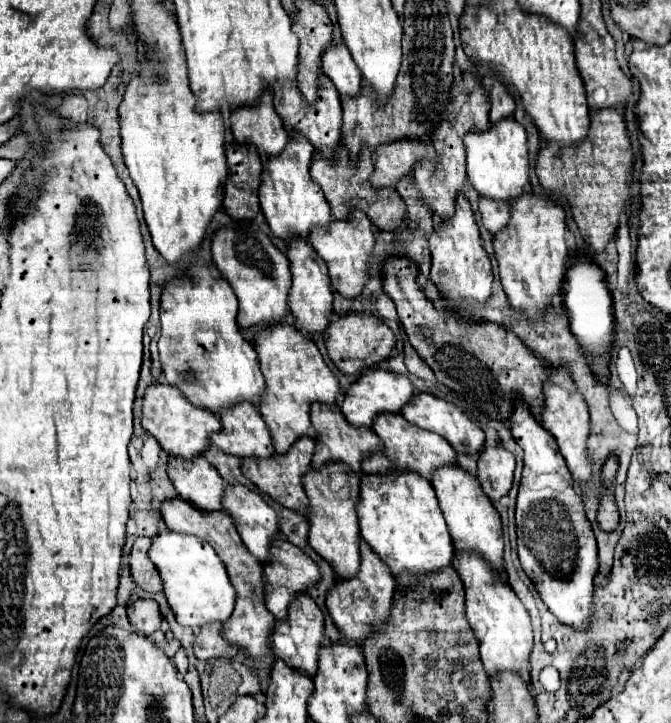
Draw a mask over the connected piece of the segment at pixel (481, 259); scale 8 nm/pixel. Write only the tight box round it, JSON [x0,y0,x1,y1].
[428,192,492,302]

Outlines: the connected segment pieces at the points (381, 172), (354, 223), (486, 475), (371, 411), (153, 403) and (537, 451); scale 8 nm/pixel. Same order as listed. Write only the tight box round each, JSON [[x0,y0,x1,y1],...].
[[370,140,436,188],[310,212,374,298],[478,446,514,502],[342,368,414,426],[142,382,222,460],[510,408,598,630]]

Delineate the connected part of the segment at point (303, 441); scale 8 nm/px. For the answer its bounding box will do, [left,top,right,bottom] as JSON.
[242,436,314,514]

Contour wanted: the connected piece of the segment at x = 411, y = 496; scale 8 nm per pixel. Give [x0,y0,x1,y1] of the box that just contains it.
[356,472,454,576]

